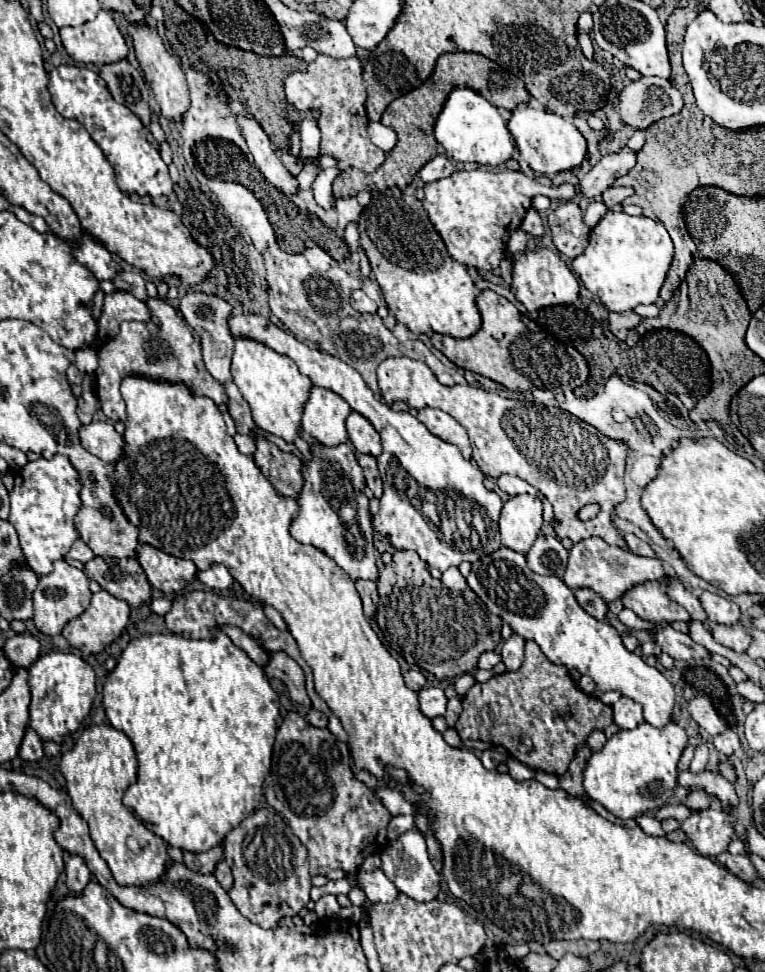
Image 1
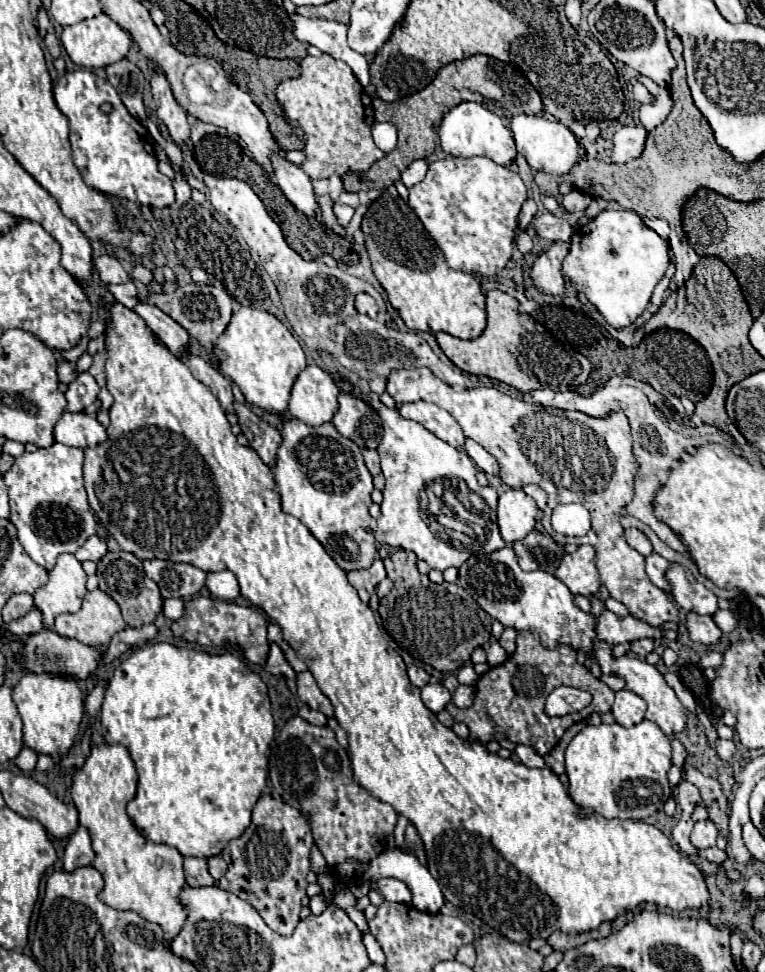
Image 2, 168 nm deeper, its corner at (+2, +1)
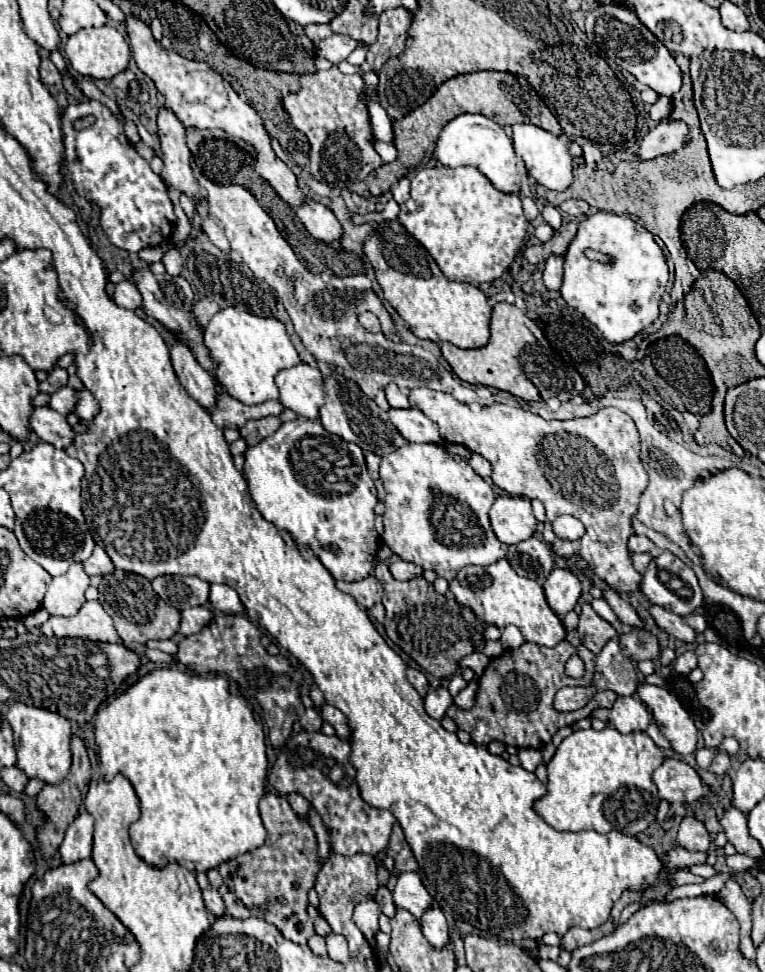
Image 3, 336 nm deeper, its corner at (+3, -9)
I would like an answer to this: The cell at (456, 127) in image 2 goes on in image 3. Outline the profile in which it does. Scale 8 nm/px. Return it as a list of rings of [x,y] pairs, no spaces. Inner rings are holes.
[[[459,115],[453,121],[449,121],[437,141],[435,157],[445,167],[461,167],[461,165],[473,165],[477,167],[489,181],[503,193],[517,193],[521,185],[521,177],[517,171],[517,159],[513,151],[511,137],[505,135],[503,127],[499,127],[493,119],[485,115]]]

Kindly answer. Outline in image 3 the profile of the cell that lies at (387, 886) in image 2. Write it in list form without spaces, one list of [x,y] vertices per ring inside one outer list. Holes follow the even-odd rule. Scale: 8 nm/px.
[[[399,873],[397,885],[393,889],[393,903],[395,907],[409,911],[417,919],[423,915],[423,911],[435,905],[417,873]]]

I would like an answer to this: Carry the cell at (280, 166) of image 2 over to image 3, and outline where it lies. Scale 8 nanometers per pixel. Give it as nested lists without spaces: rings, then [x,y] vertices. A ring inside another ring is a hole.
[[[311,197],[303,199],[303,205],[295,209],[295,215],[301,219],[305,229],[319,241],[333,243],[341,237],[341,225],[325,205],[313,201]]]

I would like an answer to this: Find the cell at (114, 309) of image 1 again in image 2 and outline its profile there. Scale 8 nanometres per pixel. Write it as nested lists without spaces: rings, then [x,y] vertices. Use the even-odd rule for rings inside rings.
[[[138,303],[134,307],[134,311],[146,321],[146,325],[158,335],[158,339],[176,355],[182,357],[190,345],[190,335],[188,331],[184,331],[184,327],[180,327],[172,317],[168,317],[164,311],[160,311],[154,305],[146,305],[146,303]]]

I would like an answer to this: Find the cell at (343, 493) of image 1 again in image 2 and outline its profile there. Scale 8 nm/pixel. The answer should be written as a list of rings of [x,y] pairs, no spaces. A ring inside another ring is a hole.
[[[286,419],[280,435],[282,443],[270,471],[282,511],[300,519],[340,569],[368,569],[378,553],[374,539],[376,521],[368,513],[374,485],[360,447],[344,439],[332,423],[308,427],[300,419]]]

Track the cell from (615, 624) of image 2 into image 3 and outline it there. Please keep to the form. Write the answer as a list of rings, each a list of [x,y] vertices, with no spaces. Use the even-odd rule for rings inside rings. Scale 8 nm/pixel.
[[[589,603],[583,605],[581,615],[579,615],[579,627],[577,631],[581,633],[581,643],[591,649],[595,655],[607,645],[607,641],[611,641],[613,637],[617,637],[617,631],[611,623],[607,623],[605,619],[601,619]]]

